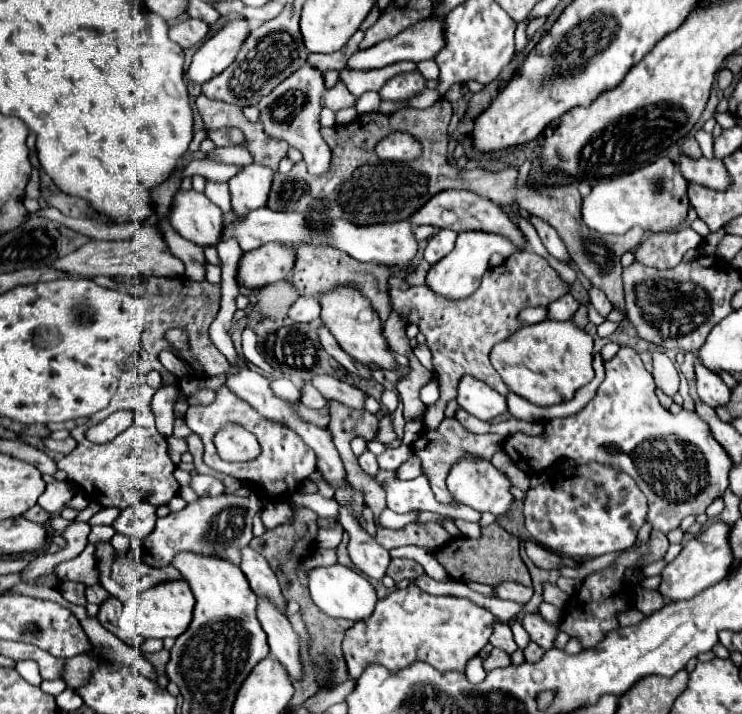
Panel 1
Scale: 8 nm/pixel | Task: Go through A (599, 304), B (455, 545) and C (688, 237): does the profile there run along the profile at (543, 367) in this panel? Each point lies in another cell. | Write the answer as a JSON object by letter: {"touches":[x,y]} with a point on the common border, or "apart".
{"A":"apart","B":"apart","C":"apart"}

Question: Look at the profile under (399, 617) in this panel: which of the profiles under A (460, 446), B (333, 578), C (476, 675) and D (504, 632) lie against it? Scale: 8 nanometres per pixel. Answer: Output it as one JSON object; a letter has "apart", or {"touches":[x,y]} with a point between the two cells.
{"A":"apart","B":{"touches":[369,615]},"C":{"touches":[469,660]},"D":{"touches":[491,631]}}

